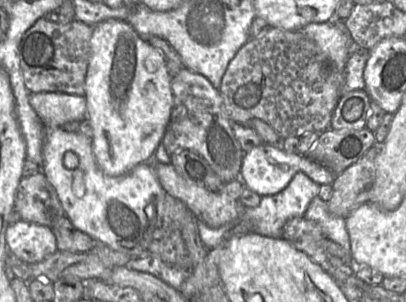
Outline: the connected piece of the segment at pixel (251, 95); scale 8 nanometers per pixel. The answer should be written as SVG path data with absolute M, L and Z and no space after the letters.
M268 28L262 35L249 39L229 62L218 89L224 109L232 123L243 124L252 118L268 123L281 138L301 137L330 128L332 113L341 97L343 73L329 67L325 55L313 40L298 30Z

